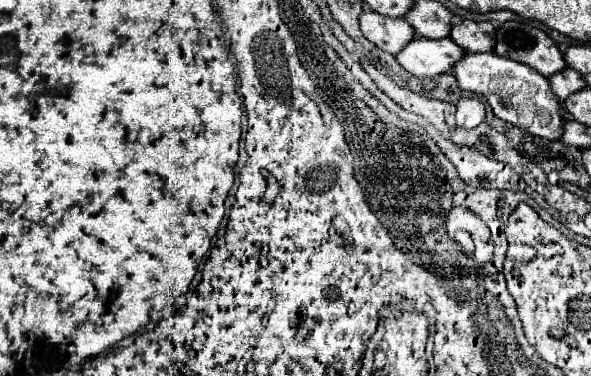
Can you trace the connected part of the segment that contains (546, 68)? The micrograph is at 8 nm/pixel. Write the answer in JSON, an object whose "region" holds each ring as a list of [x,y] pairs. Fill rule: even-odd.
{"region":[[[526,21],[502,23],[496,29],[494,53],[524,63],[544,77],[566,67],[556,43],[540,27]]]}

